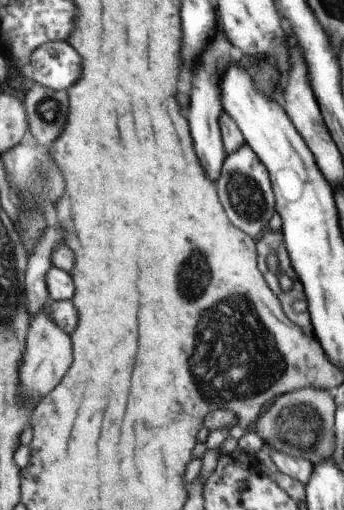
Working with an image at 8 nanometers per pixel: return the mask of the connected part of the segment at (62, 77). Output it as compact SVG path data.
M67 42L45 43L32 54L31 78L53 90L65 90L81 76L81 58Z

